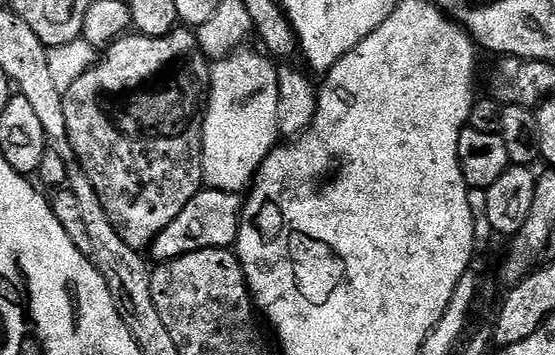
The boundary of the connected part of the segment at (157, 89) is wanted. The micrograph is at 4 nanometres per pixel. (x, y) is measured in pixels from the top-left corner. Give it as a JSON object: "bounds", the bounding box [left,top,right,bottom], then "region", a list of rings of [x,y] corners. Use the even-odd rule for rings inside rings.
{"bounds":[63,26,211,250],"region":[[[180,26],[174,32],[161,38],[149,38],[138,34],[128,34],[107,45],[105,55],[93,67],[81,75],[67,92],[63,93],[63,109],[65,110],[65,126],[69,134],[69,142],[73,146],[73,154],[79,159],[79,165],[85,170],[89,182],[93,182],[93,190],[97,190],[97,198],[101,198],[101,206],[105,214],[109,214],[109,222],[113,222],[113,230],[121,234],[121,242],[136,250],[150,249],[151,243],[189,206],[196,194],[202,192],[203,182],[203,114],[207,110],[207,94],[211,91],[211,64],[208,56],[201,50],[199,37],[194,31]]]}

